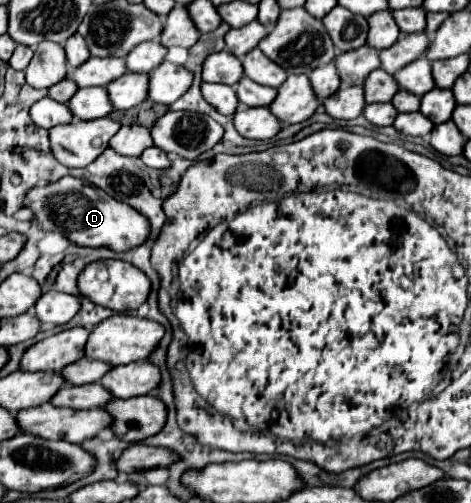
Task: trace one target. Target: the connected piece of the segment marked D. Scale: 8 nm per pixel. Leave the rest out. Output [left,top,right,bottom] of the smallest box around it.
[27,176,149,252]

